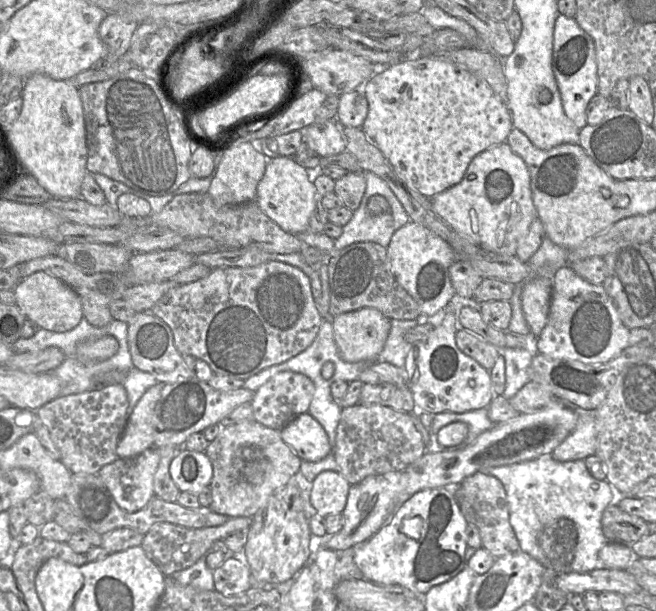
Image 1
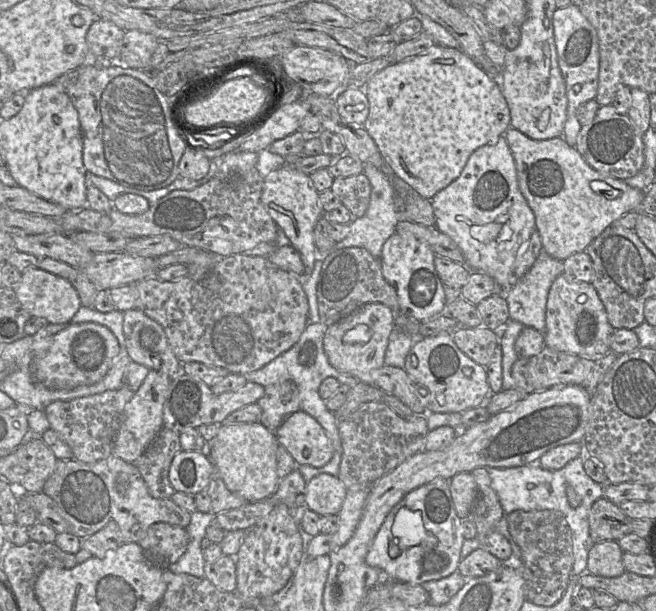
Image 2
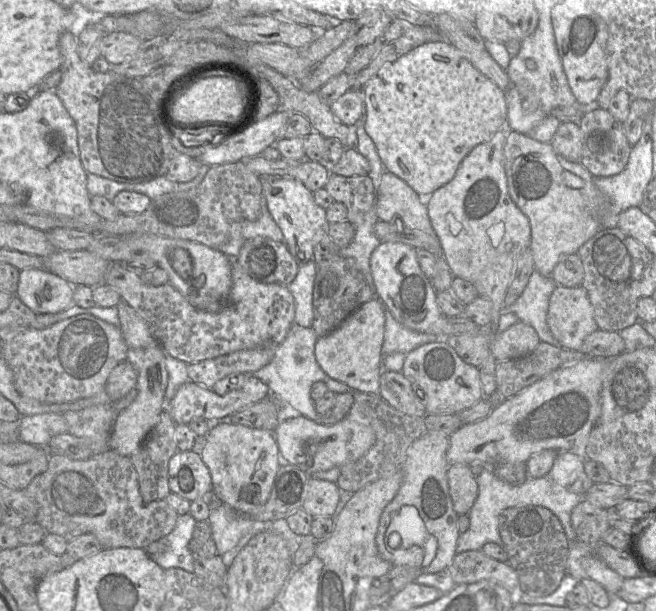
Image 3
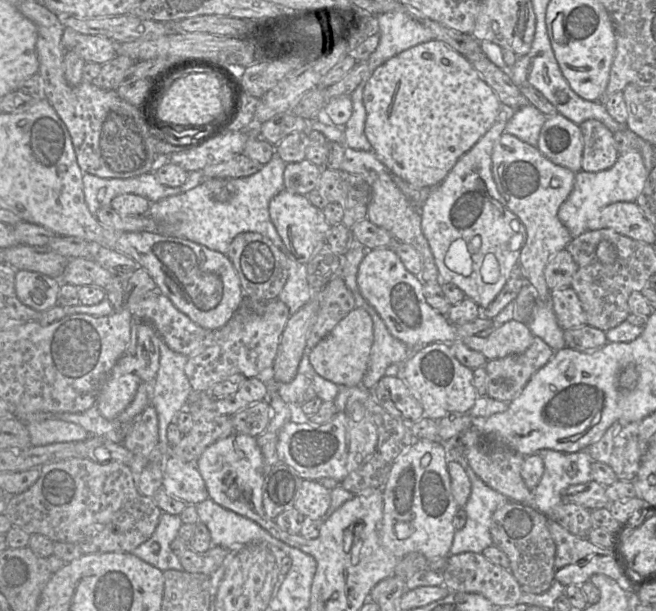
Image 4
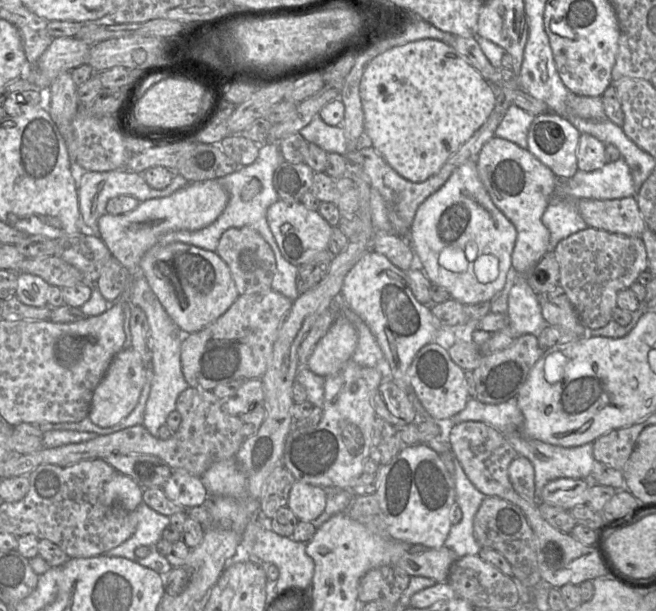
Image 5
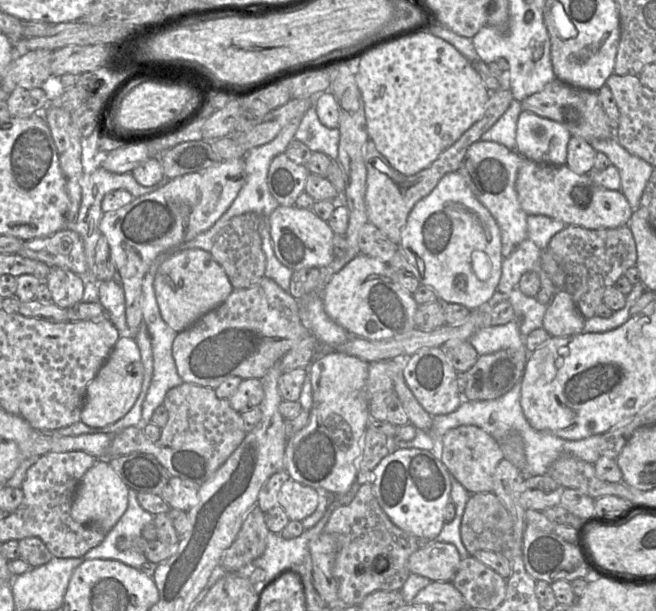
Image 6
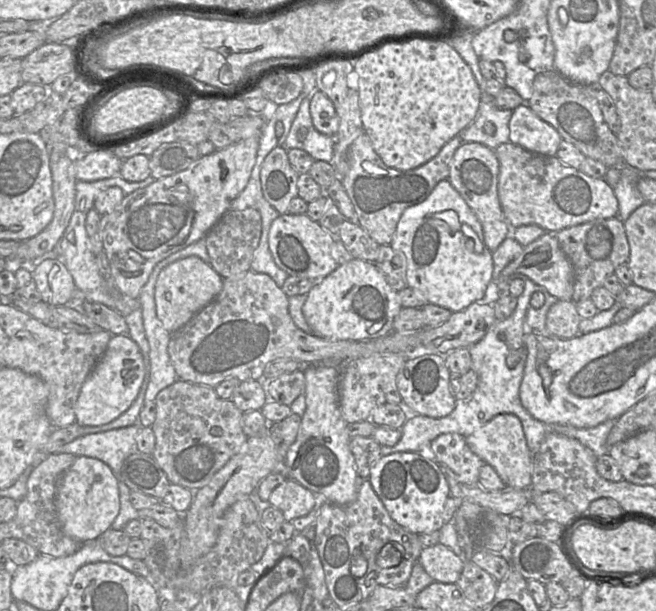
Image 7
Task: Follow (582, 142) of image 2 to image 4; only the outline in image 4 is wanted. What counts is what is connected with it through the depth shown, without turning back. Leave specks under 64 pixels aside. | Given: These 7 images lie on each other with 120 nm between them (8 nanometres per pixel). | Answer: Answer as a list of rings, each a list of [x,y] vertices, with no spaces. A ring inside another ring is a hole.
[[[593,119],[584,121],[579,127],[583,141],[582,171],[599,172],[614,166],[619,157],[614,133]]]

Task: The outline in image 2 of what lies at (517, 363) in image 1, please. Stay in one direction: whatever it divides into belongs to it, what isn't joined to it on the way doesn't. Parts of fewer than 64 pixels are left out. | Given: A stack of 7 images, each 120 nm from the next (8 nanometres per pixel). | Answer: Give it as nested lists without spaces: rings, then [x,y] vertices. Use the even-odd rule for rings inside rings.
[[[509,319],[501,330],[493,330],[499,337],[499,346],[502,351],[502,390],[513,388],[511,371],[513,364],[518,360],[518,355],[515,351],[515,341],[523,328],[524,325],[522,323]]]

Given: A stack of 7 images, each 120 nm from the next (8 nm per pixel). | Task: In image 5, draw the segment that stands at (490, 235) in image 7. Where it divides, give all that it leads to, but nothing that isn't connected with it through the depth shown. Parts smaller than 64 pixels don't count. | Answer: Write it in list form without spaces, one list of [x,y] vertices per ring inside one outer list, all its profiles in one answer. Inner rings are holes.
[[[493,137],[482,148],[477,159],[478,176],[495,206],[512,222],[517,231],[512,253],[512,268],[520,275],[526,274],[549,252],[550,232],[542,222],[558,182],[558,177],[530,151],[503,138]]]

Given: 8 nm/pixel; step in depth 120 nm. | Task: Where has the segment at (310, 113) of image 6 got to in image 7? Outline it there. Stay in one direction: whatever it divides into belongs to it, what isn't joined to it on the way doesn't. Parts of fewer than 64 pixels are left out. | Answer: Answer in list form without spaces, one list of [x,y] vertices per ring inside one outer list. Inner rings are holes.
[[[307,97],[299,107],[284,145],[280,147],[287,150],[302,149],[314,160],[332,163],[334,143],[335,137],[324,135],[315,129],[310,114],[310,98]]]

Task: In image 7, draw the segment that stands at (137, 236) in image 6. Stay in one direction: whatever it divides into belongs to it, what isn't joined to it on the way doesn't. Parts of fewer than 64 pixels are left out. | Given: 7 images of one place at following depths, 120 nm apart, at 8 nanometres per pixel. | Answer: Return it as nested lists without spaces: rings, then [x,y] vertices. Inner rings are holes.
[[[252,136],[201,156],[187,169],[125,195],[113,211],[101,216],[100,237],[115,291],[138,299],[157,263],[206,237],[246,187],[256,162],[259,139],[260,136]]]

